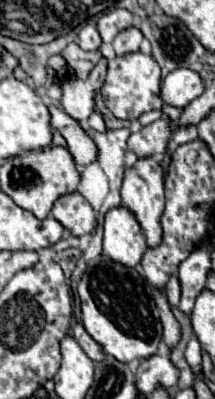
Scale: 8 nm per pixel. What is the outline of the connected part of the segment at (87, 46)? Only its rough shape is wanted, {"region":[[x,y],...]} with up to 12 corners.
{"region":[[89,23],[79,31],[79,47],[95,51],[101,45],[97,27]]}

